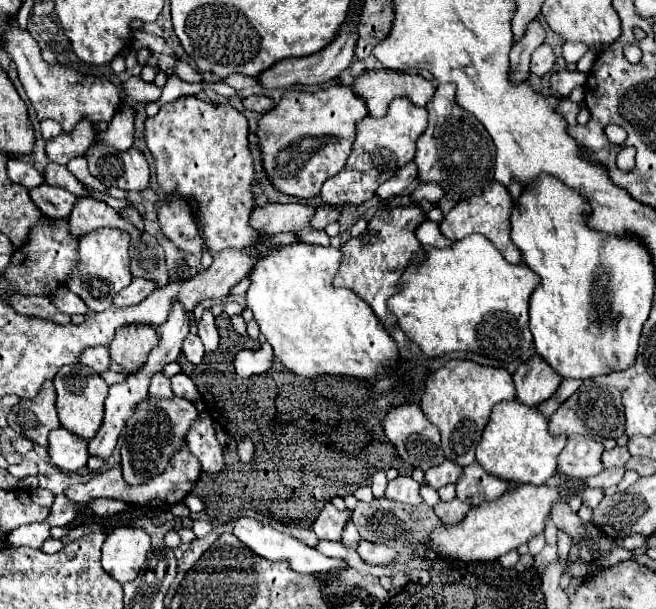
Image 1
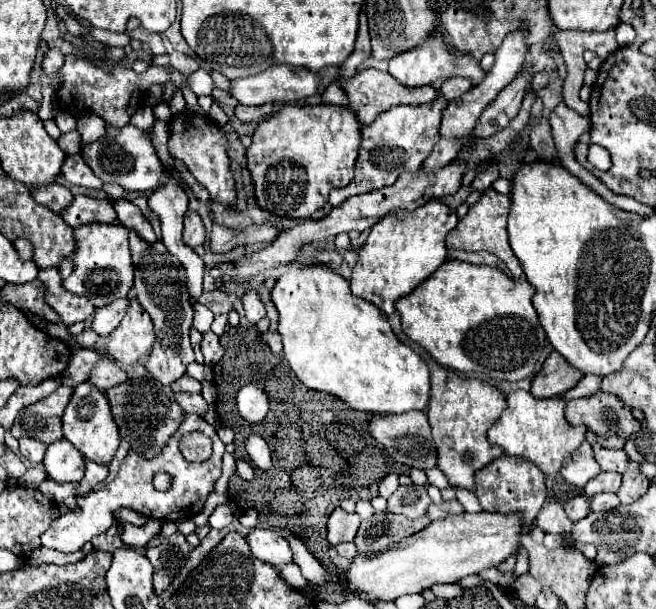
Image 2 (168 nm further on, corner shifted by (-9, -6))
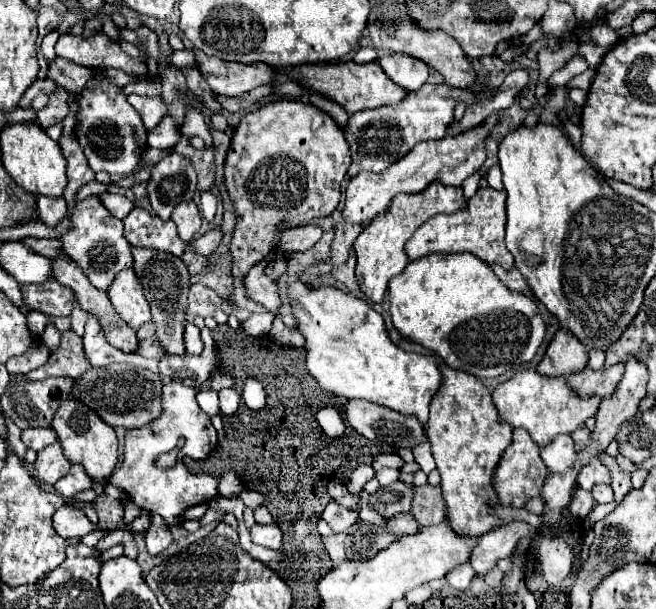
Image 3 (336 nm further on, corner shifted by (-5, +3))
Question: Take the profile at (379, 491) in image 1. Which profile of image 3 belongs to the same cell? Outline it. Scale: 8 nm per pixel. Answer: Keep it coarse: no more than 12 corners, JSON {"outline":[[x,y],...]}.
{"outline":[[383,467],[375,473],[381,485],[395,483],[399,479],[397,469]]}

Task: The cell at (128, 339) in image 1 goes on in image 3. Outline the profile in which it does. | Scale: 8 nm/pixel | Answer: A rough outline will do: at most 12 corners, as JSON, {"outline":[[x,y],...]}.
{"outline":[[131,269],[107,291],[115,313],[135,331],[151,321],[149,303]]}

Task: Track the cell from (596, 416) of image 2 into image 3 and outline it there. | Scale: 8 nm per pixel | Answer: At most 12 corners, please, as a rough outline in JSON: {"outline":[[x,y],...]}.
{"outline":[[625,365],[601,371],[583,369],[567,377],[579,397],[611,397]]}

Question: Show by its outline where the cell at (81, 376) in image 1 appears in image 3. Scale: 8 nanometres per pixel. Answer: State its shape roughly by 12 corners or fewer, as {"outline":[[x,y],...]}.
{"outline":[[81,401],[55,413],[65,457],[93,481],[113,473],[115,429]]}

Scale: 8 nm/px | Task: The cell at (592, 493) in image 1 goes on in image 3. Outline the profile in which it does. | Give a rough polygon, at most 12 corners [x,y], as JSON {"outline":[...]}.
{"outline":[[595,485],[591,493],[597,503],[615,501],[611,485]]}

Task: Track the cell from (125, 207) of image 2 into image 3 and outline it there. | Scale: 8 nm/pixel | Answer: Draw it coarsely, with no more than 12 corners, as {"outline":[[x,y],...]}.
{"outline":[[131,209],[123,223],[131,245],[181,257],[187,243],[173,221]]}

